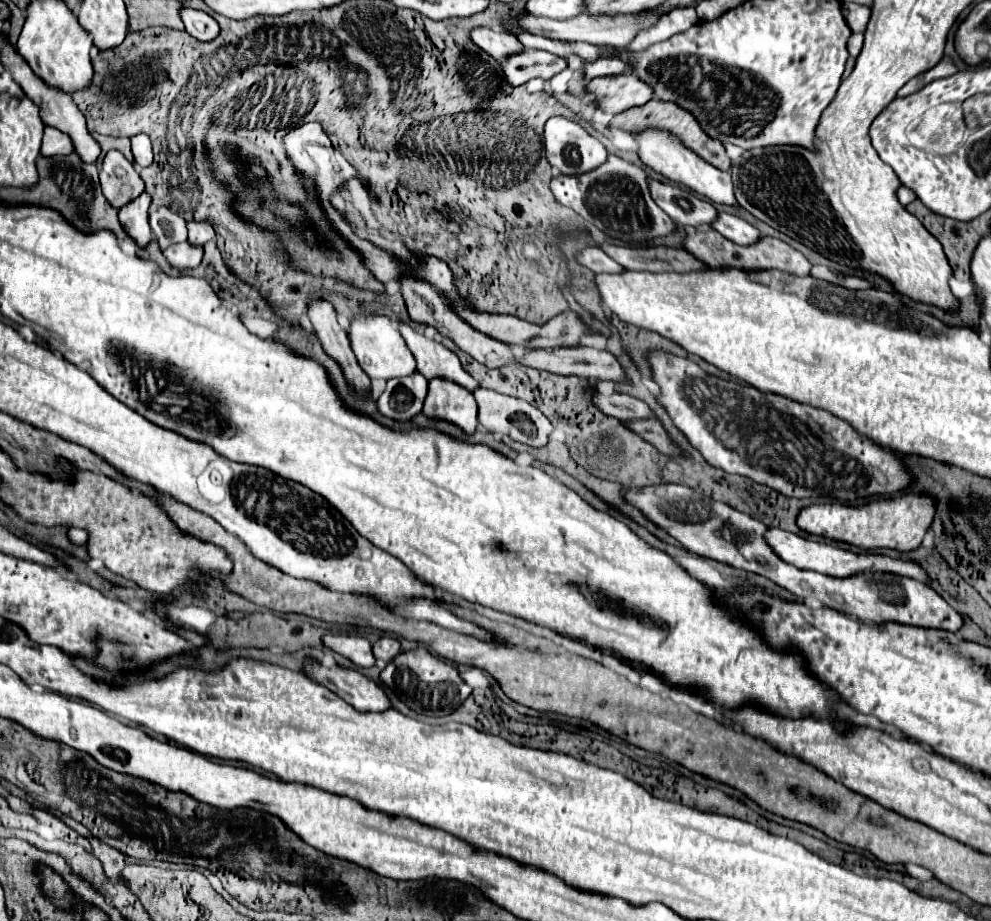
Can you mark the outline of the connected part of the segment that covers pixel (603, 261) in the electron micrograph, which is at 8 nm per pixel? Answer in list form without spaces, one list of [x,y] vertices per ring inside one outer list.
[[[586,247],[580,253],[576,253],[576,263],[582,267],[588,267],[594,273],[618,273],[624,271],[622,265],[616,265],[614,259],[608,259],[604,253],[600,253],[598,247]]]

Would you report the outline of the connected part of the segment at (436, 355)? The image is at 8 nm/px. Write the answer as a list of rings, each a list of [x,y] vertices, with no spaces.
[[[398,323],[398,327],[406,345],[410,347],[412,355],[418,361],[418,371],[426,377],[426,381],[432,381],[436,377],[446,379],[468,389],[470,393],[474,393],[480,387],[478,381],[462,369],[458,357],[452,351],[448,351],[444,345],[436,343],[434,339],[428,339],[426,335],[420,335],[416,329],[412,329],[406,323]]]

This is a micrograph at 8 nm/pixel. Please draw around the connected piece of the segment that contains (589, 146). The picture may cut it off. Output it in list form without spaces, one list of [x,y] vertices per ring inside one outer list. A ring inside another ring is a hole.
[[[550,117],[544,125],[544,151],[552,167],[556,167],[564,175],[572,173],[586,173],[590,169],[596,169],[606,161],[606,149],[604,145],[588,135],[588,131],[578,125],[576,121],[570,121],[566,117]]]

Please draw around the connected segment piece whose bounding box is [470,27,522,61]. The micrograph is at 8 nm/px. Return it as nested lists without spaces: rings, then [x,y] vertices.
[[[474,27],[470,31],[470,39],[484,53],[492,55],[496,61],[498,61],[498,57],[502,57],[502,53],[516,53],[518,49],[522,49],[522,43],[514,35],[496,33],[488,27]]]

